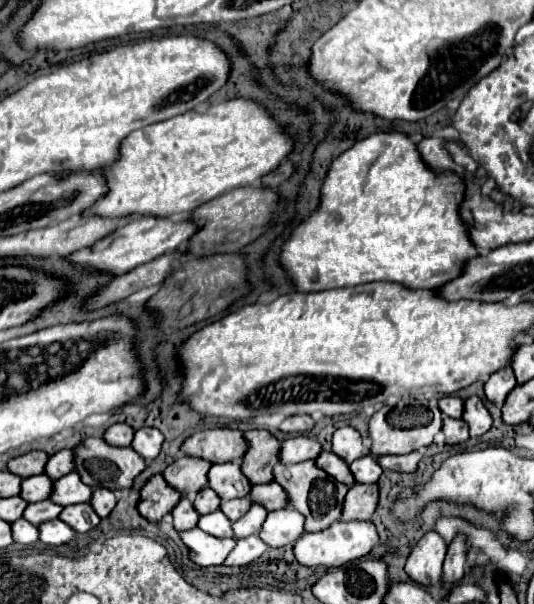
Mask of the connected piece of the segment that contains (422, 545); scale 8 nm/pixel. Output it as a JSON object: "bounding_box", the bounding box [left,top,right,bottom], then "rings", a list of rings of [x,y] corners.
{"bounding_box":[404,532,446,588],"rings":[[[428,532],[410,552],[404,570],[412,582],[424,588],[434,586],[440,582],[444,556],[446,556],[444,540],[440,538],[438,532]]]}

